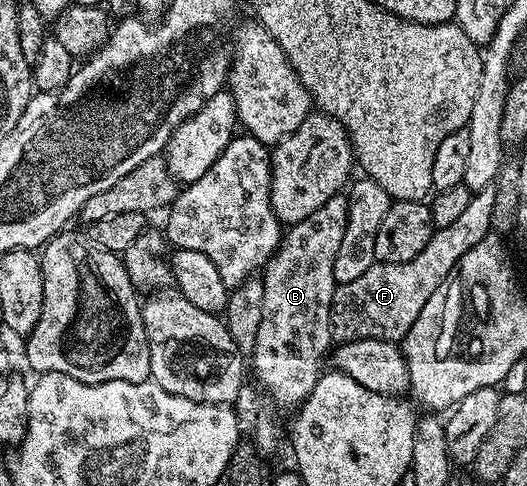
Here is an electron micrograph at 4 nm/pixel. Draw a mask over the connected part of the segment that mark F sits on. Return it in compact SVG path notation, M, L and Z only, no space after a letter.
M495 185L475 193L460 217L449 226L435 229L427 246L412 261L375 262L355 281L337 285L329 312L331 339L338 344L358 339L404 340L428 298L449 279L460 258L491 233L494 198Z

